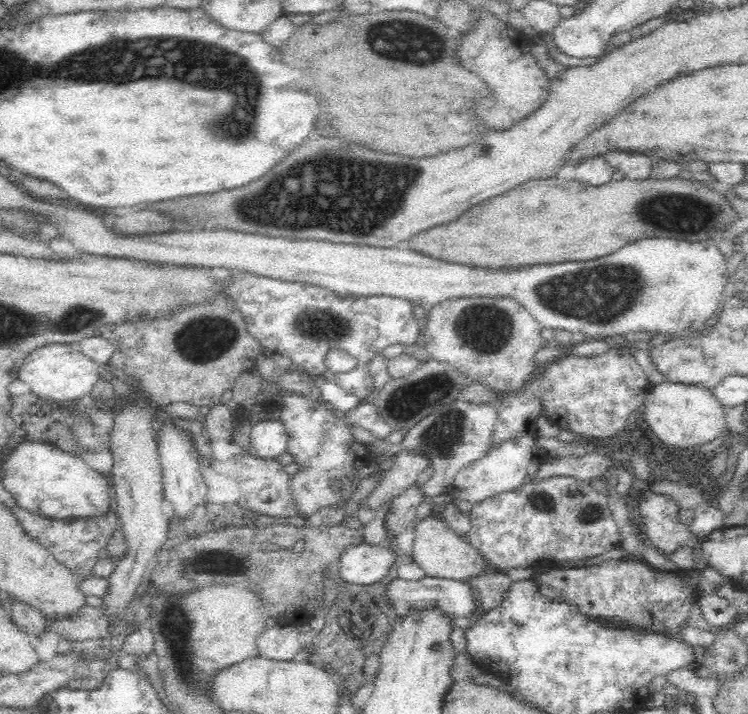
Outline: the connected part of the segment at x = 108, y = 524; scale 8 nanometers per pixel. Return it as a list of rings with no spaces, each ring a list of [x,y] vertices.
[[[14,506],[12,514],[18,520],[24,534],[30,540],[38,542],[42,548],[46,548],[60,564],[64,564],[68,570],[72,570],[78,580],[86,580],[94,574],[94,566],[100,562],[100,558],[104,558],[112,534],[120,528],[116,508],[112,508],[108,518],[102,516],[98,520],[54,520],[54,518],[48,518],[42,514],[34,514],[20,506]]]

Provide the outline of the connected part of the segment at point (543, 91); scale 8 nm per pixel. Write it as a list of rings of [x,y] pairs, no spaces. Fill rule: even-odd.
[[[472,2],[472,22],[458,40],[456,56],[460,66],[476,72],[488,84],[490,96],[480,98],[472,104],[474,112],[488,130],[508,130],[528,118],[532,112],[540,110],[544,102],[548,102],[550,78],[532,50],[528,50],[534,40],[536,38],[532,38],[530,34],[512,28],[510,22],[502,22],[494,14],[482,10],[478,2]]]

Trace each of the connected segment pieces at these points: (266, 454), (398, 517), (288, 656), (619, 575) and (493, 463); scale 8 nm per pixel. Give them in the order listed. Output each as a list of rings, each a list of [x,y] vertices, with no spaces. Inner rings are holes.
[[[264,420],[264,422],[258,422],[252,426],[252,432],[250,432],[250,444],[252,448],[256,450],[256,458],[278,458],[282,456],[286,450],[288,450],[288,432],[284,430],[282,422],[280,420]]]
[[[416,482],[392,500],[390,510],[384,518],[386,520],[384,526],[388,530],[388,542],[394,542],[394,538],[398,538],[408,528],[408,524],[416,520],[416,508],[424,500],[430,502],[428,496],[422,492],[422,488],[416,486]]]
[[[274,626],[274,628],[266,630],[258,638],[260,658],[268,658],[274,662],[276,660],[292,662],[294,656],[302,650],[298,636],[300,636],[300,628],[296,628],[296,626]]]
[[[608,560],[600,566],[578,566],[578,568],[560,568],[550,570],[536,576],[538,586],[554,588],[554,592],[562,594],[566,602],[578,608],[582,614],[590,616],[592,620],[604,624],[618,620],[626,620],[642,630],[656,630],[672,636],[674,640],[682,640],[678,636],[678,626],[690,622],[690,606],[692,606],[692,592],[690,584],[686,584],[680,572],[660,572],[640,560]]]
[[[524,434],[516,440],[508,440],[504,444],[500,444],[498,448],[490,448],[490,452],[482,458],[478,458],[476,462],[464,466],[456,476],[454,476],[454,482],[450,486],[450,492],[452,496],[458,496],[460,500],[466,500],[470,502],[472,506],[482,502],[482,500],[488,500],[496,494],[502,494],[502,492],[512,492],[516,488],[520,488],[522,484],[526,484],[532,474],[534,474],[534,468],[538,464],[538,454],[532,450],[536,442],[536,434]]]

